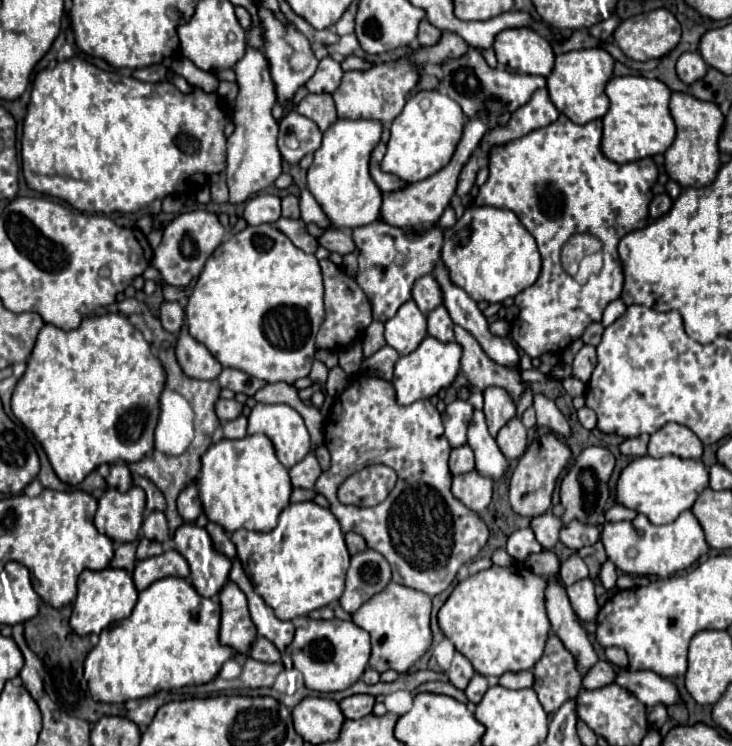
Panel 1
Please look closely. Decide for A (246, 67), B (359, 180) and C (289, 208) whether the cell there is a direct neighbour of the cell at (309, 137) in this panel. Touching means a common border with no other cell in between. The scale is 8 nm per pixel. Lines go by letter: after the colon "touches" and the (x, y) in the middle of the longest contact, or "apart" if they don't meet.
A: touches (277, 141)
B: touches (320, 144)
C: apart

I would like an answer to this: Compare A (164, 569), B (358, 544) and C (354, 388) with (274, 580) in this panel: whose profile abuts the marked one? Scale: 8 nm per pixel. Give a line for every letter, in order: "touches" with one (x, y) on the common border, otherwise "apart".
A: apart
B: touches (346, 545)
C: touches (337, 519)

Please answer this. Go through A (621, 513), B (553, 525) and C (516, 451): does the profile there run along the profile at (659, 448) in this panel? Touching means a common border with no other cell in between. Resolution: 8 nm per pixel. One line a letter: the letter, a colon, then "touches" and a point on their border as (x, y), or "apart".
A: apart
B: apart
C: apart

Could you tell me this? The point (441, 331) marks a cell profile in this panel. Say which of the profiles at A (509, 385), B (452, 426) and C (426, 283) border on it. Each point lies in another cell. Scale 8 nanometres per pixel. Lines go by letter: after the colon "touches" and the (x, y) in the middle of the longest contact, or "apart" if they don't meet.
A: touches (453, 332)
B: apart
C: touches (434, 308)

